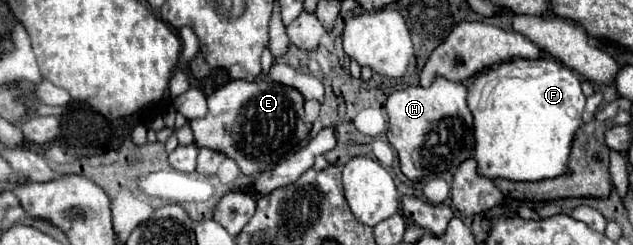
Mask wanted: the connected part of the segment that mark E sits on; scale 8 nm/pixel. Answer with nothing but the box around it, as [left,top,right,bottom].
[189,79,311,175]

